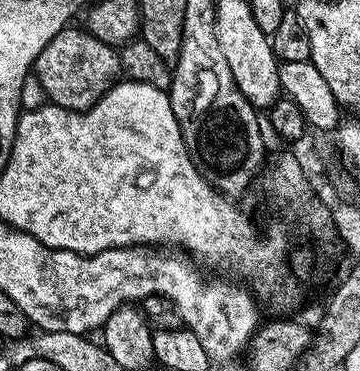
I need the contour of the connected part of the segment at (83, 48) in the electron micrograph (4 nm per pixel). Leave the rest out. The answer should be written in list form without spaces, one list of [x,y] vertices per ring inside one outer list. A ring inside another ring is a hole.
[[[69,25],[38,53],[34,77],[42,85],[49,104],[65,107],[67,111],[88,111],[121,78],[120,52],[100,41],[87,29],[79,31]]]

